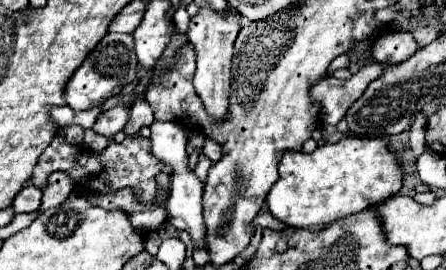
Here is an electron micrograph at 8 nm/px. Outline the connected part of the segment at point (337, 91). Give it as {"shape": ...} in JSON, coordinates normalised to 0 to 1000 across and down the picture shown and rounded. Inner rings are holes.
{"shape":[[[848,230],[823,233],[783,300],[733,285],[706,322],[697,322],[697,359],[724,389],[720,396],[724,456],[756,463],[774,433],[791,367],[805,367],[809,344],[823,330],[823,315],[854,270],[859,241]]]}

